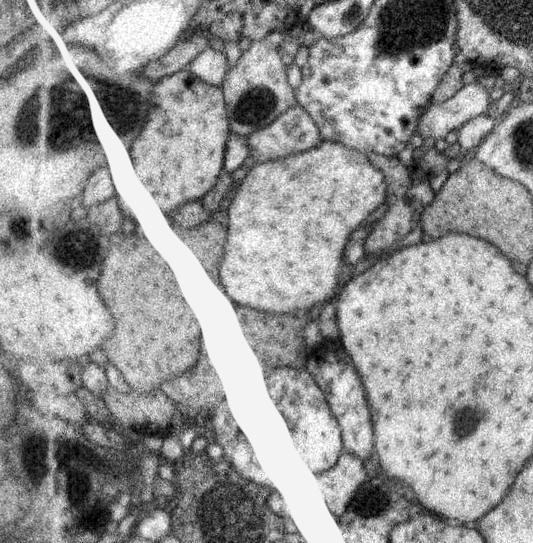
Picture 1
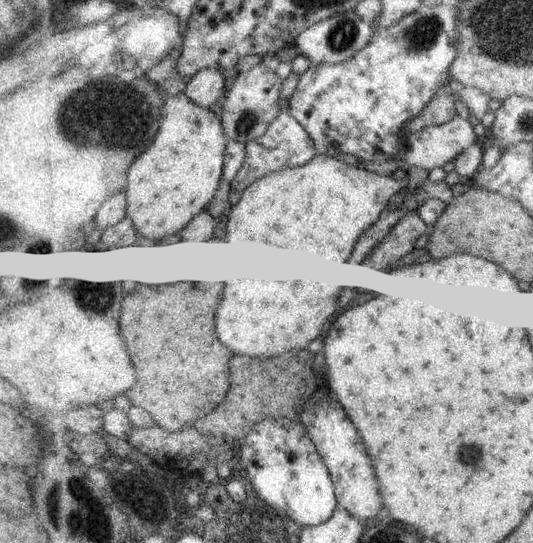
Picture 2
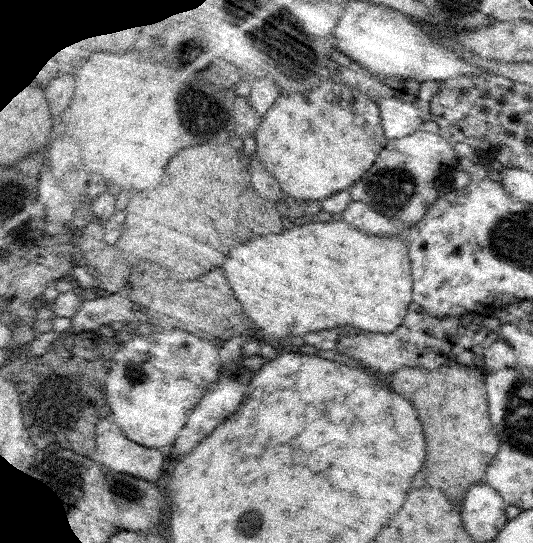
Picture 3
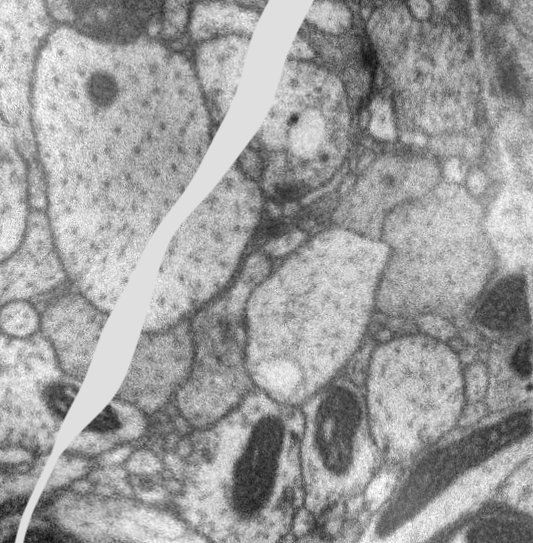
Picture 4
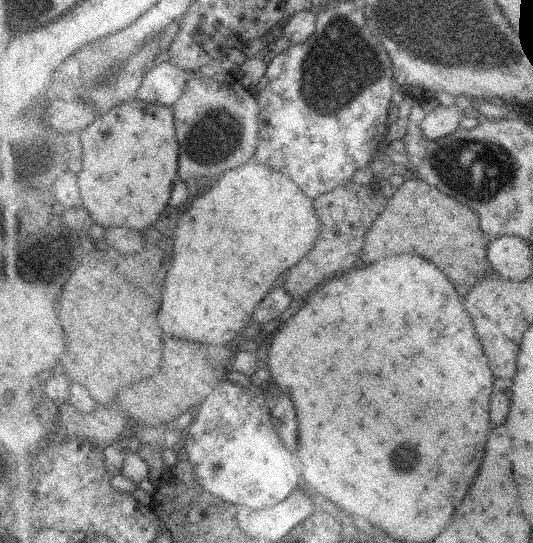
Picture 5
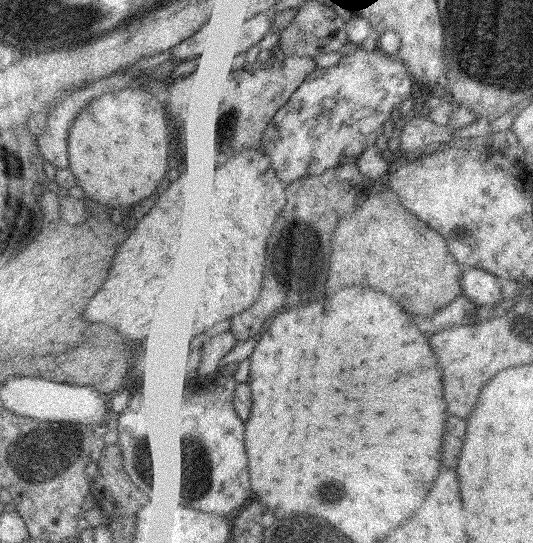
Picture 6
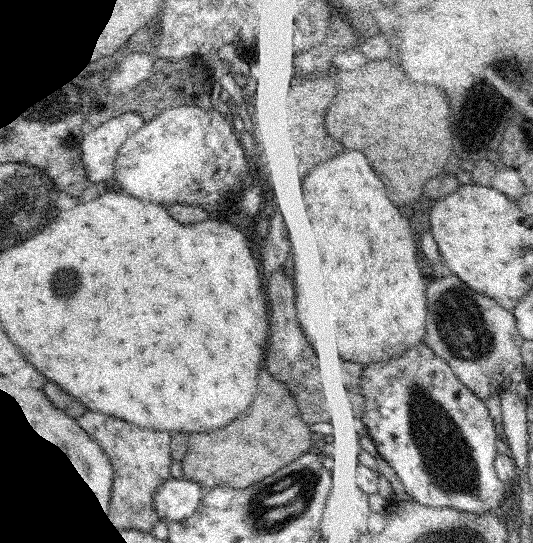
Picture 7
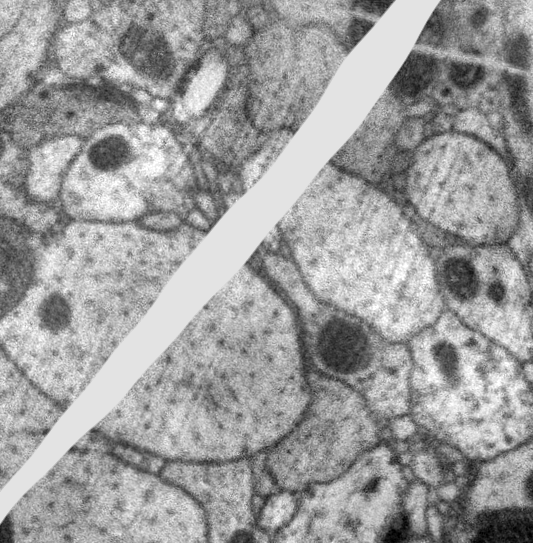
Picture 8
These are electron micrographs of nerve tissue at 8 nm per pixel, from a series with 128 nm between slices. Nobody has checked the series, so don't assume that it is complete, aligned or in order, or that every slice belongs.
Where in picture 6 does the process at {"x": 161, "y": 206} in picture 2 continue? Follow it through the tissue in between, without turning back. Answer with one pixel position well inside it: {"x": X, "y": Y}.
{"x": 121, "y": 152}

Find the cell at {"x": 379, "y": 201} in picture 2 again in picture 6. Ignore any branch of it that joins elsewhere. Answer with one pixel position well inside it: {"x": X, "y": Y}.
{"x": 214, "y": 256}

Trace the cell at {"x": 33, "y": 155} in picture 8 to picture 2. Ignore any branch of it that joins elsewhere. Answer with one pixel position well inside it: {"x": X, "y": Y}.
{"x": 335, "y": 542}

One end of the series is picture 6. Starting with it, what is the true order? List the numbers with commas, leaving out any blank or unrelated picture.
6, 8, 4, 7, 5, 3, 1, 2

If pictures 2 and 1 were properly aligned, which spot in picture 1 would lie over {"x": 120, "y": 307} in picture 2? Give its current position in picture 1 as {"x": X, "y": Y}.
{"x": 105, "y": 268}

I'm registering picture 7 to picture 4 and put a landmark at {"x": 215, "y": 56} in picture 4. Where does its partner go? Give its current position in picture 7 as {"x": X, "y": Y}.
{"x": 132, "y": 169}

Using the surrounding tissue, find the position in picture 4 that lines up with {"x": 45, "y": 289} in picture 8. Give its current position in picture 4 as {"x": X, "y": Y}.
{"x": 122, "y": 62}

